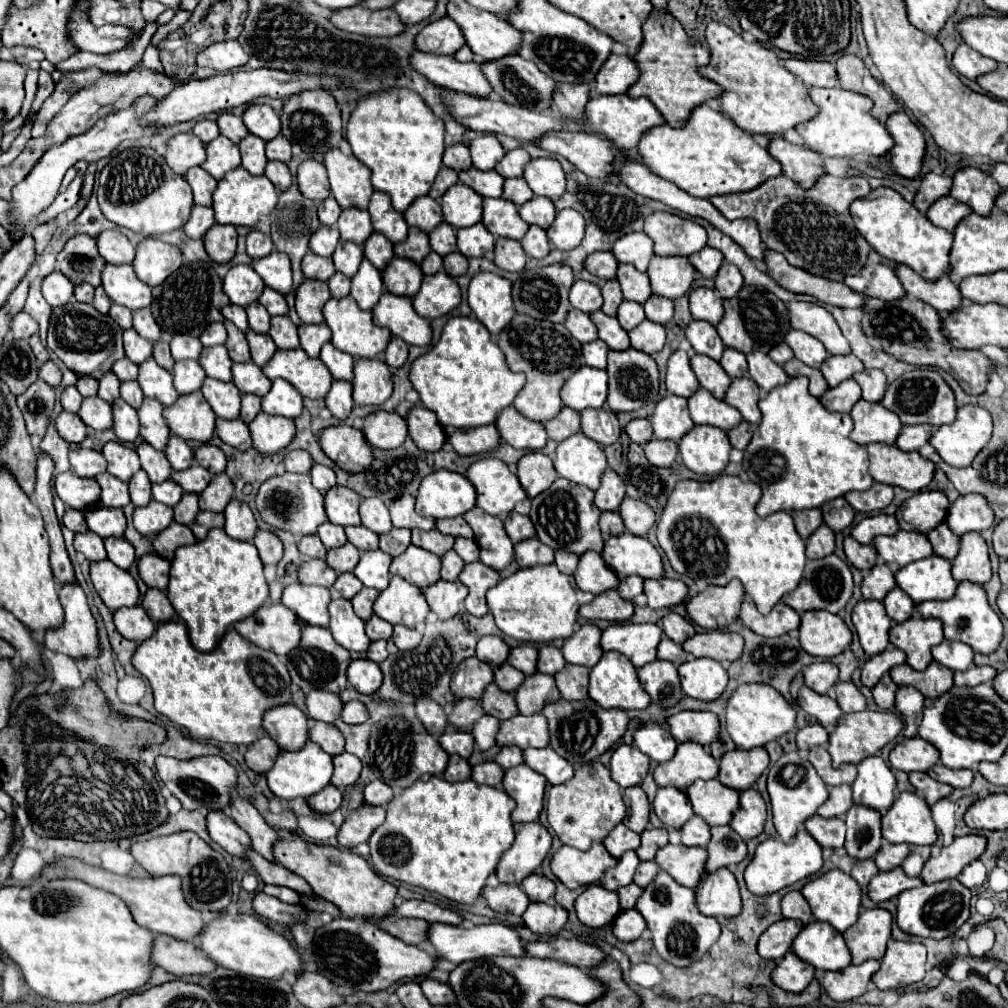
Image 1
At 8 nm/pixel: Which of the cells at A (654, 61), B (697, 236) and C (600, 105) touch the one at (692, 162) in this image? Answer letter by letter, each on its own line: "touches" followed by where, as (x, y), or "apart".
A: touches (688, 120)
B: apart
C: touches (647, 131)

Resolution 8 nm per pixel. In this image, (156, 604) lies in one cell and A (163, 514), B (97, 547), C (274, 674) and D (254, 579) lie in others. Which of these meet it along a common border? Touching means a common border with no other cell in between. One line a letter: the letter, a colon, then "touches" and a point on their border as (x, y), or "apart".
A: apart
B: apart
C: touches (166, 620)
D: touches (171, 603)

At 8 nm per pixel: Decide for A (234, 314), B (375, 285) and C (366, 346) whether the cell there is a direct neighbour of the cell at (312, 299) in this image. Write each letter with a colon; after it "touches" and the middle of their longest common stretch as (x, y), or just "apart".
A: apart
B: apart
C: touches (323, 307)

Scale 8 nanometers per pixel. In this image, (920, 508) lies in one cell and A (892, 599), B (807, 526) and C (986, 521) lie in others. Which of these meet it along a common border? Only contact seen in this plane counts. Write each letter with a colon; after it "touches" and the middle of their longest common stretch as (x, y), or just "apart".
A: apart
B: apart
C: touches (946, 512)

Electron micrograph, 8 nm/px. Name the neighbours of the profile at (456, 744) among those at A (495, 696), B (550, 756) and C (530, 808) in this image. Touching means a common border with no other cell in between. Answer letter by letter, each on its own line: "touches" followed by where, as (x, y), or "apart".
A: apart
B: apart
C: apart

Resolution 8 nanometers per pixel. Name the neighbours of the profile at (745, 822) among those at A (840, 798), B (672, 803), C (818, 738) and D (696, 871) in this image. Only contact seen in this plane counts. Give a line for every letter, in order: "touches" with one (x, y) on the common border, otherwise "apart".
A: apart
B: apart
C: apart
D: apart

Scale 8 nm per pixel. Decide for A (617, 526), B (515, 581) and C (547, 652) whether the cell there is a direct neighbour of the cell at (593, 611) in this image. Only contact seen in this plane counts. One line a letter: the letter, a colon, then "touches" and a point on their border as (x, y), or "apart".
A: apart
B: touches (584, 604)
C: apart

